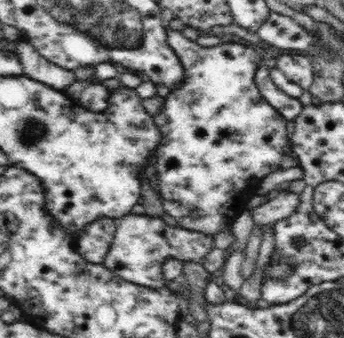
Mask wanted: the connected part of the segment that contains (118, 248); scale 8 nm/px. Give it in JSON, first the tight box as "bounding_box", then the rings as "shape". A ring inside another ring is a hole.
{"bounding_box":[102,214,213,289],"shape":[[[131,214],[116,219],[115,223],[114,240],[102,262],[103,266],[127,282],[147,288],[158,289],[165,286],[161,265],[167,259],[202,263],[213,248],[213,240],[207,234],[167,225],[160,217]]]}

